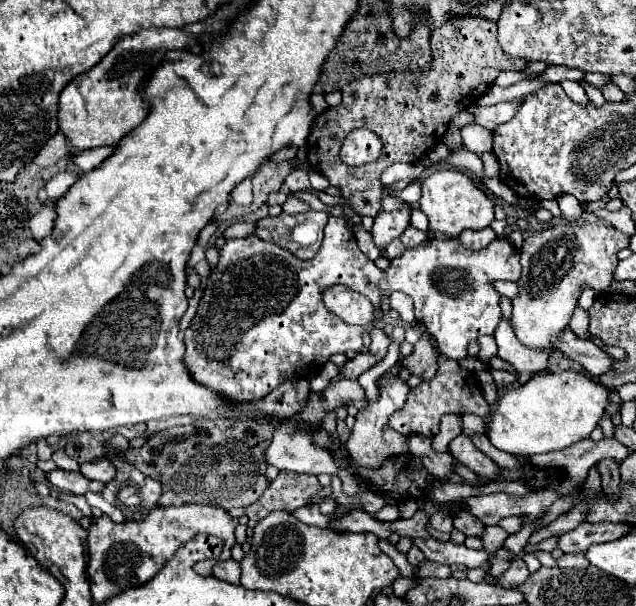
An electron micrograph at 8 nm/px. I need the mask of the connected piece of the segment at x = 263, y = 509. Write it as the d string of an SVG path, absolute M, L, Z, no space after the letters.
M280 472L278 478L268 486L264 496L246 508L246 516L252 522L260 522L274 510L292 512L296 508L308 506L312 494L316 494L322 486L314 476L296 474L296 472Z

